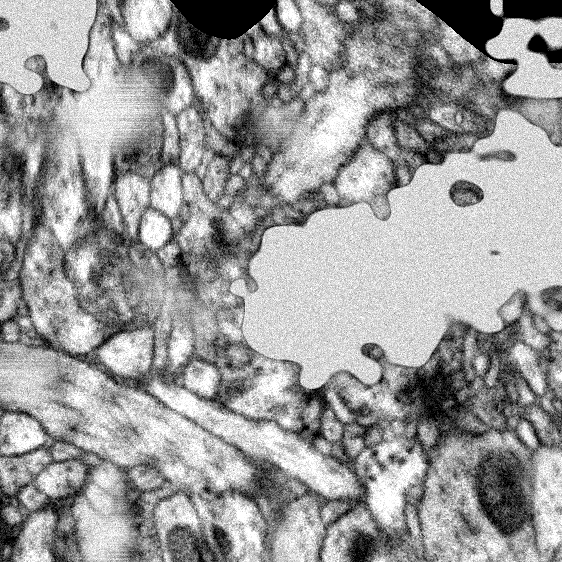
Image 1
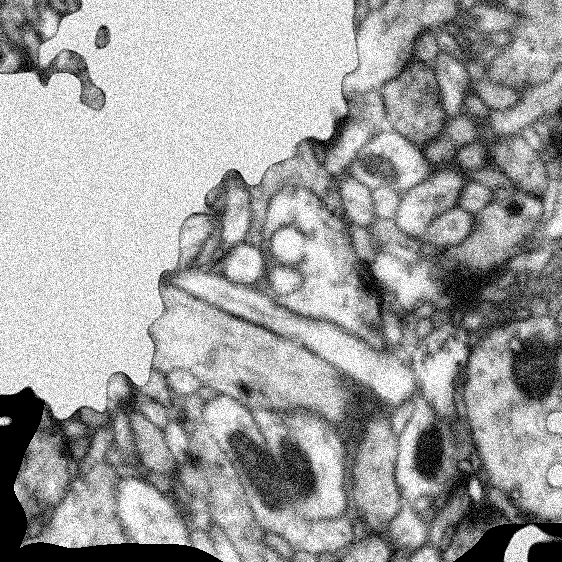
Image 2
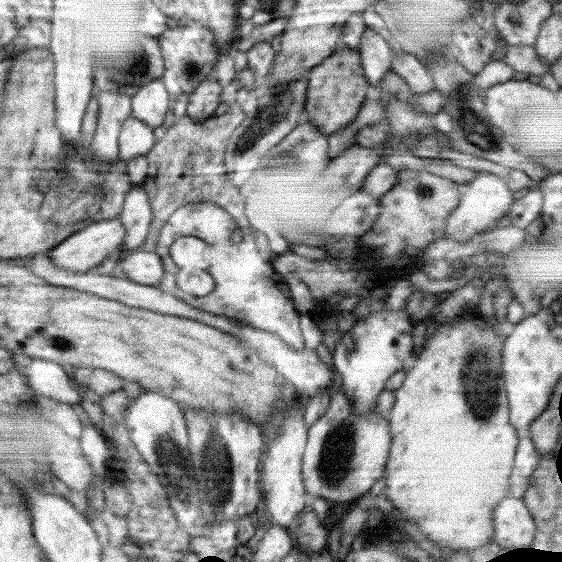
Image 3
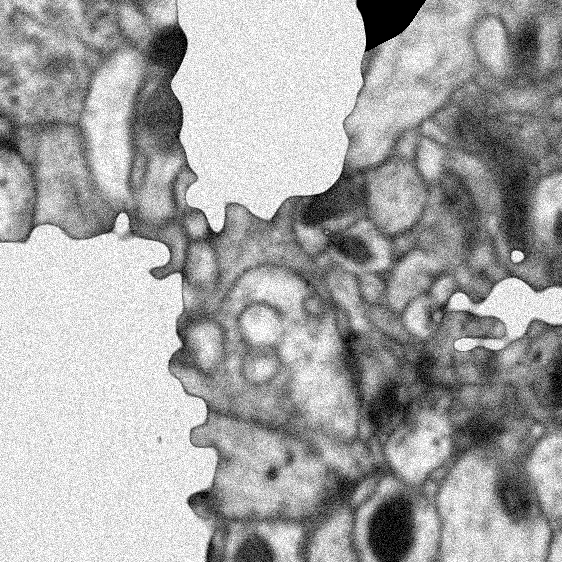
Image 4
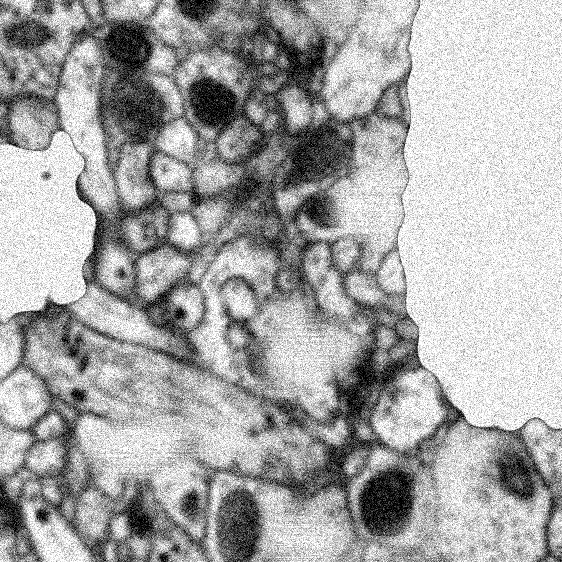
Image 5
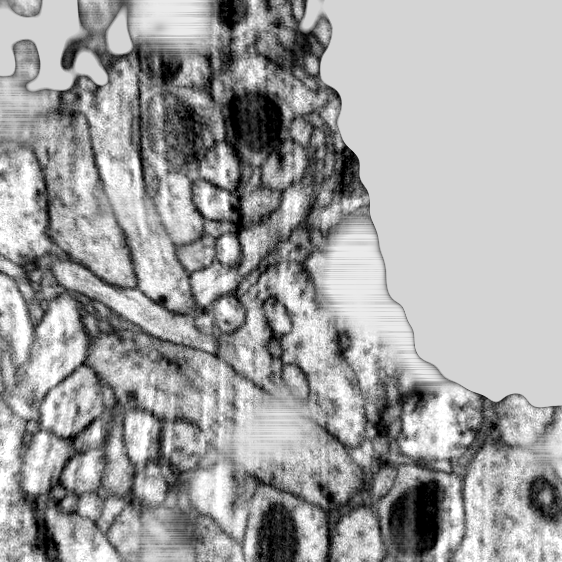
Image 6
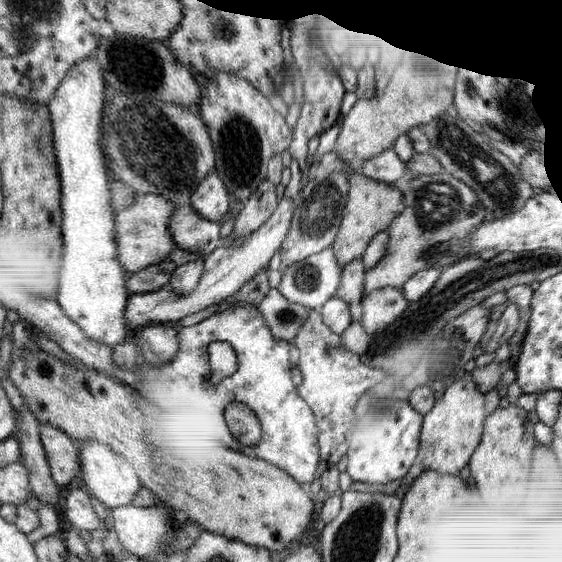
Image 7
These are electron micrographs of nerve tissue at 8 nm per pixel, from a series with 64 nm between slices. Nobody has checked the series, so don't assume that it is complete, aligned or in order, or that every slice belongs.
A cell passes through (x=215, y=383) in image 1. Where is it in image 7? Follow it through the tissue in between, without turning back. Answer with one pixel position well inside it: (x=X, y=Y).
(x=159, y=345)

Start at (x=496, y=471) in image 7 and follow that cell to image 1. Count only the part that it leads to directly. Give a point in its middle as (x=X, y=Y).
(x=561, y=494)

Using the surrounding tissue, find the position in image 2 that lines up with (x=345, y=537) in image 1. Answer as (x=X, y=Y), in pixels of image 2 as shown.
(x=413, y=446)

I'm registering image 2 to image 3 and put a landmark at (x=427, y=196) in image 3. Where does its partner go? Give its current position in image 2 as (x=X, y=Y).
(x=517, y=214)

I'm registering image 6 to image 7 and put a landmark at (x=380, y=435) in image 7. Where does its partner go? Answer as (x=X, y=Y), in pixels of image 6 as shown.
(x=432, y=409)

